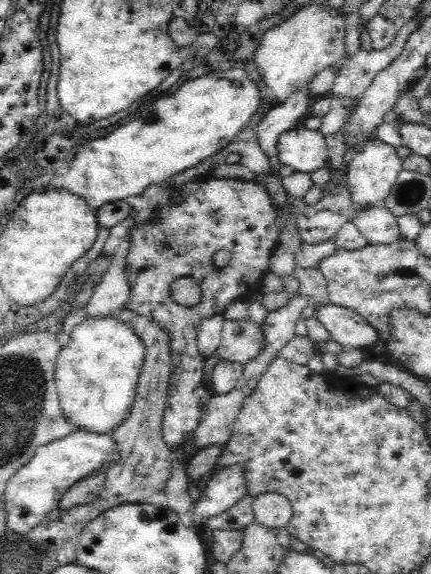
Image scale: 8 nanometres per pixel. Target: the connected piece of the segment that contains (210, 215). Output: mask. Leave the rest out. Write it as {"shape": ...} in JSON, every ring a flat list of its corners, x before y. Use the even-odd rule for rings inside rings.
{"shape":[[205,175,193,178,188,182,195,185,195,190,181,197,184,186,169,186,167,179,163,179,159,184,147,186,141,195,126,198,129,205,128,218,130,218,129,252,127,252,127,264,125,264,125,280,128,284,128,295,122,304,124,310,137,313,141,316,155,319,159,325,169,331,171,337,171,382,169,390,172,396,167,400,167,406,161,420,161,433,163,443,167,449,175,452,180,445,185,443,185,436,189,432,194,432,199,424,201,414,203,414,207,402,210,400,209,394,203,389,201,380,203,378,203,366,206,357,199,353,197,345,197,330,205,318,211,318,215,314,223,314,231,302,235,300,247,299,249,294,259,291,260,283,265,274,268,273,268,264,272,251,278,246,281,232,287,226,294,226,297,236,303,244,321,244,335,240,338,232,344,224,351,218,351,194,348,186,348,179,343,177,337,179,331,176,325,186,322,186,323,196,317,200,313,206,307,204,307,200,299,195,286,195,283,206,279,208,273,204,273,199,269,195,269,190,263,184,240,178,215,178,213,175],[225,249,231,252,231,266,225,270,214,270,210,256,216,250],[181,277,191,277,199,281,201,285,201,302,197,306,179,306,171,298,171,283]]}

